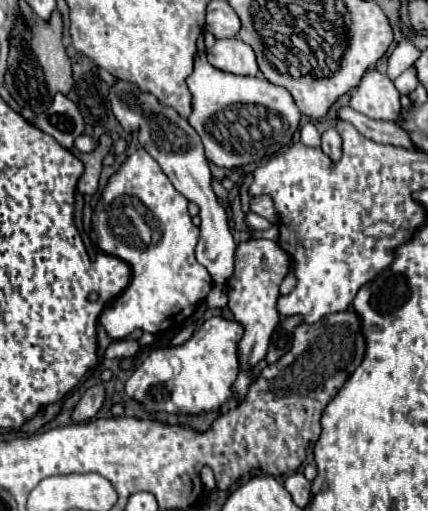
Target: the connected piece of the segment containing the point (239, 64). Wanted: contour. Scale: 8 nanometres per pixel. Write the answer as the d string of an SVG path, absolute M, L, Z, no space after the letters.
M239 38L215 40L215 44L207 50L207 60L215 68L231 74L257 76L259 72L251 46L241 42Z

